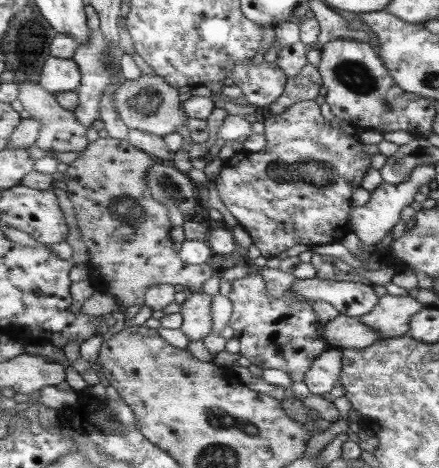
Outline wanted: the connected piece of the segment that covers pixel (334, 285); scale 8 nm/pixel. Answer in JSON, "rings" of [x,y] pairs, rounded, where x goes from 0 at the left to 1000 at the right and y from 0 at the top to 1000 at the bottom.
{"rings":[[[722,590],[702,596],[681,596],[674,605],[667,605],[665,620],[658,628],[715,647],[731,641],[759,647],[779,671],[802,675],[811,682],[845,671],[859,658],[868,637],[859,632],[850,609],[800,600],[736,598]]]}

